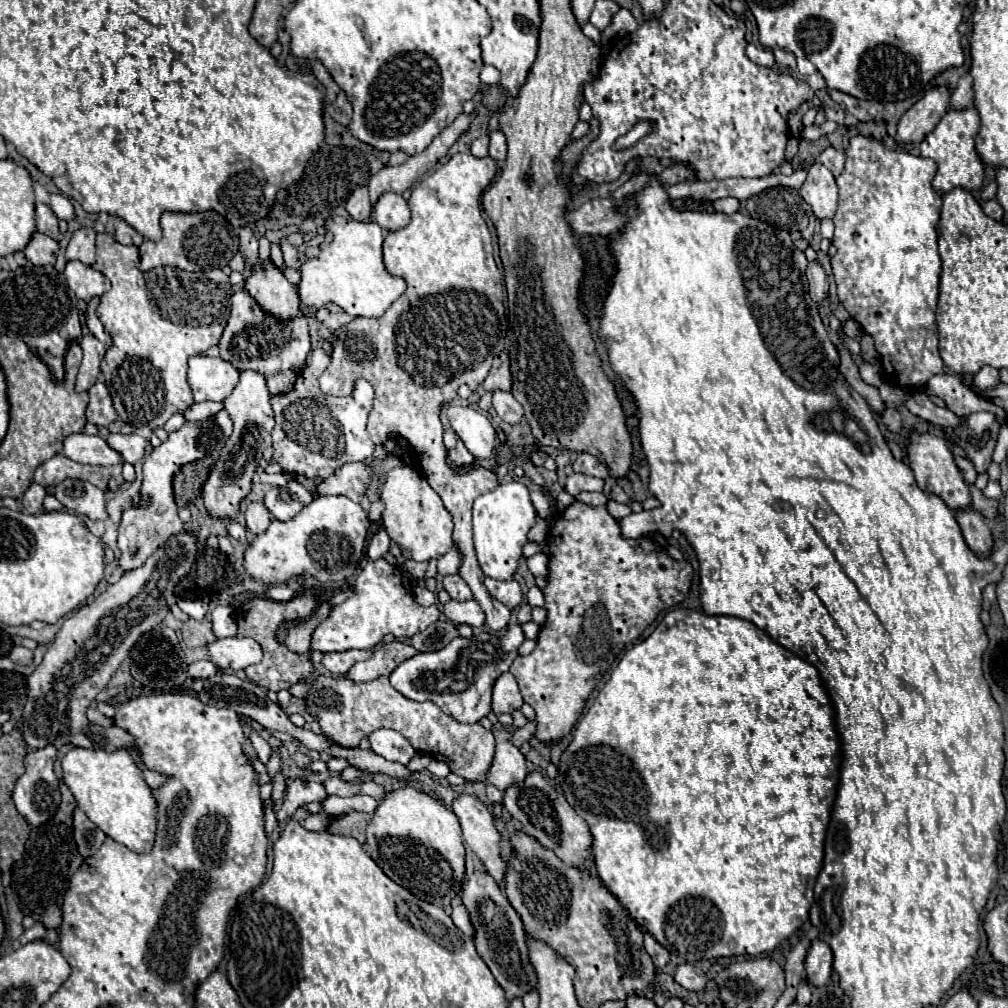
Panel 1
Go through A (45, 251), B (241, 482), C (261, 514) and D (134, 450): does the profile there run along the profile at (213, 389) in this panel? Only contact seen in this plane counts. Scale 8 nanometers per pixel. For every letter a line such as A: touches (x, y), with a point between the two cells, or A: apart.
A: apart
B: touches (233, 387)
C: apart
D: apart

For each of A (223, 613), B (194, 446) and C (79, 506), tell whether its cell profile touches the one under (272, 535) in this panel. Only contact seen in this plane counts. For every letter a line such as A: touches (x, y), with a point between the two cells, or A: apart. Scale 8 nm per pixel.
A: apart
B: apart
C: apart

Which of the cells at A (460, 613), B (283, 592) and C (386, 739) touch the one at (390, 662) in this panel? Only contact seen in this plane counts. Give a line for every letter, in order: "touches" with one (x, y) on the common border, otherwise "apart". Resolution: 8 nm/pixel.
A: apart
B: apart
C: apart

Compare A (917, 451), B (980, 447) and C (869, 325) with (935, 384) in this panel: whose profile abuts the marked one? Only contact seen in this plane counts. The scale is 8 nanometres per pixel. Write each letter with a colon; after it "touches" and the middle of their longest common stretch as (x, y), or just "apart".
A: apart
B: touches (987, 412)
C: touches (933, 376)

